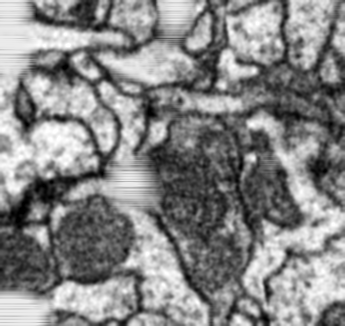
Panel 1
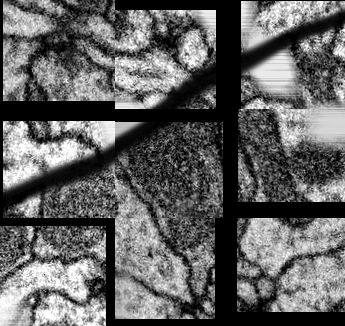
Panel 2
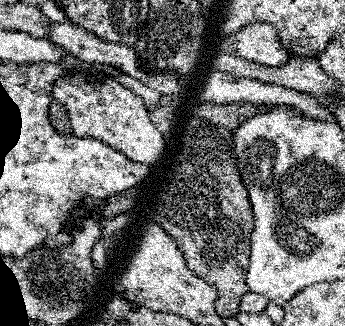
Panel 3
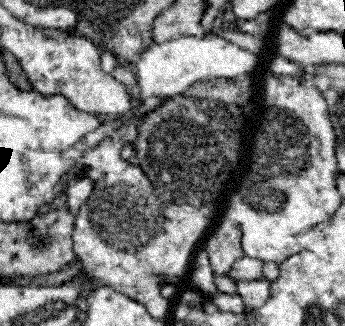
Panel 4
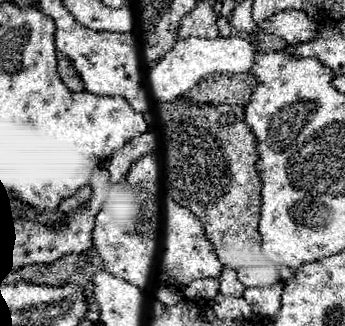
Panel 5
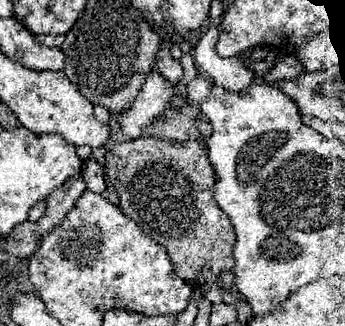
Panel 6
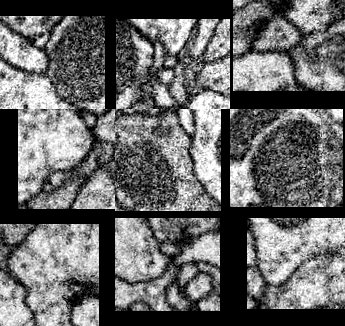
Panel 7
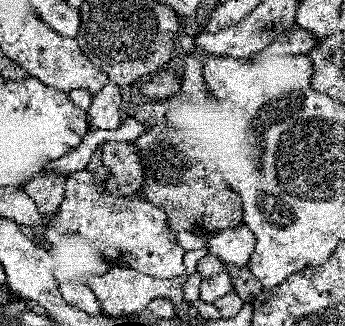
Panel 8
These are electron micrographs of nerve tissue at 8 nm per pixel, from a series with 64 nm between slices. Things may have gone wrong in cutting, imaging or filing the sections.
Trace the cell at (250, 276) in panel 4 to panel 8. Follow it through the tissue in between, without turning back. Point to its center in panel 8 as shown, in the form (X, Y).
(219, 285)

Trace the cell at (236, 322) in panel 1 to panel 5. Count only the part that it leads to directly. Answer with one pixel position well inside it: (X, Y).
(267, 300)

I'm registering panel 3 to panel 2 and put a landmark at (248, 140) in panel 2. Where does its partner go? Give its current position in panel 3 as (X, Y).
(246, 181)

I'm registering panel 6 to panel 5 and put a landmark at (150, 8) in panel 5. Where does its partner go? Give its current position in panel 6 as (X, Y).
(118, 46)

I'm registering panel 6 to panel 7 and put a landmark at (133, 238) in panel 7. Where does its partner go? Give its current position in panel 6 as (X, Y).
(151, 271)

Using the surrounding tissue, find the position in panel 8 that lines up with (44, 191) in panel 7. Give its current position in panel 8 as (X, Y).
(38, 176)

